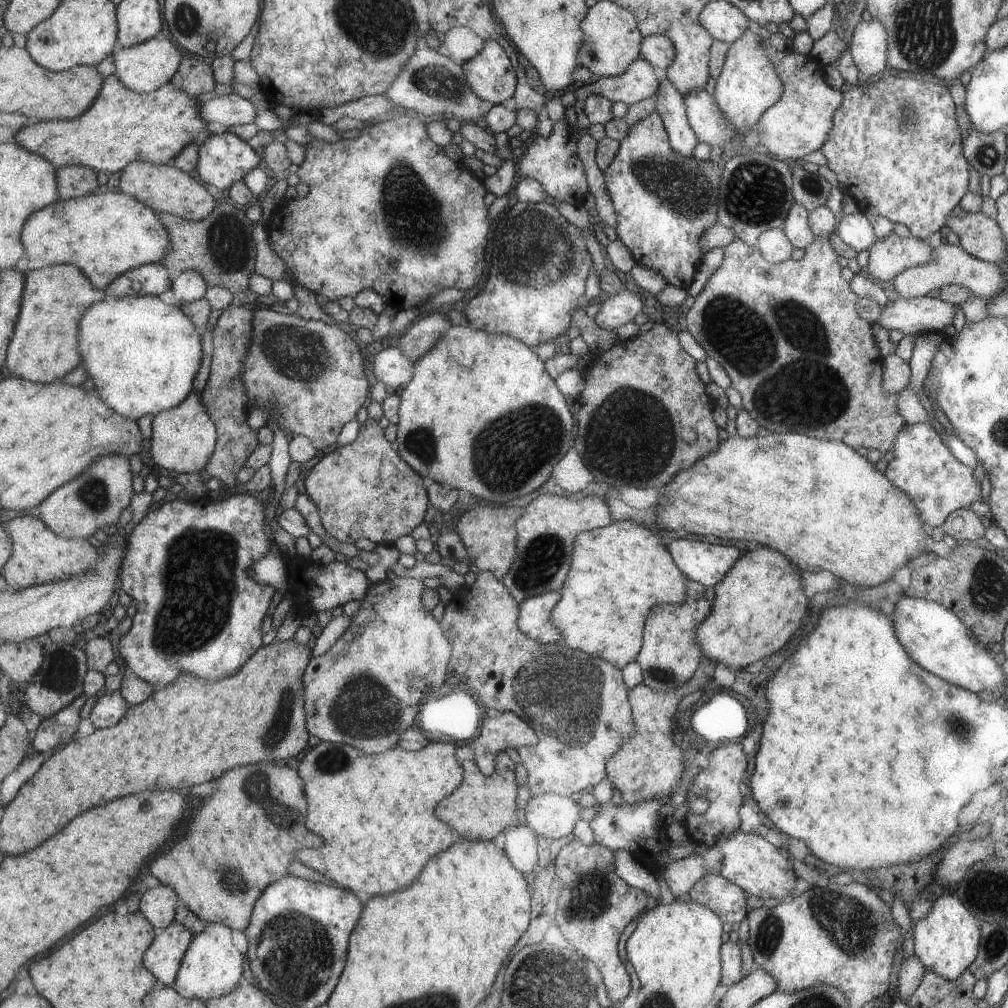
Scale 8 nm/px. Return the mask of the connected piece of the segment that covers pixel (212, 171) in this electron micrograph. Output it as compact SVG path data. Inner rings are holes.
M227 130L224 133L207 137L201 144L200 161L195 171L202 182L213 184L220 190L227 190L235 183L243 181L251 171L259 166L263 166L263 160L255 152L255 148L251 148L244 138Z

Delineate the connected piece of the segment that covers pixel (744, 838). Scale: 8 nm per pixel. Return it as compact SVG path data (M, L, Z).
M741 830L720 836L715 846L723 856L719 874L742 888L745 894L762 899L776 898L780 901L790 897L796 880L791 870L792 862L789 862L791 857L785 858L786 851L783 848L776 849L763 835L744 833Z

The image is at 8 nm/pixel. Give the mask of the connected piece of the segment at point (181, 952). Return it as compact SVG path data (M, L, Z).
M179 922L170 924L165 930L157 933L154 943L146 952L145 963L158 978L160 985L174 986L194 935Z

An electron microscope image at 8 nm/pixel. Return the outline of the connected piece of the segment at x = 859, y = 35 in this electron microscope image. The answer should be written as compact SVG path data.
M869 20L860 22L853 28L848 49L857 71L870 77L885 66L889 51L889 36L885 36L886 26L881 22Z

